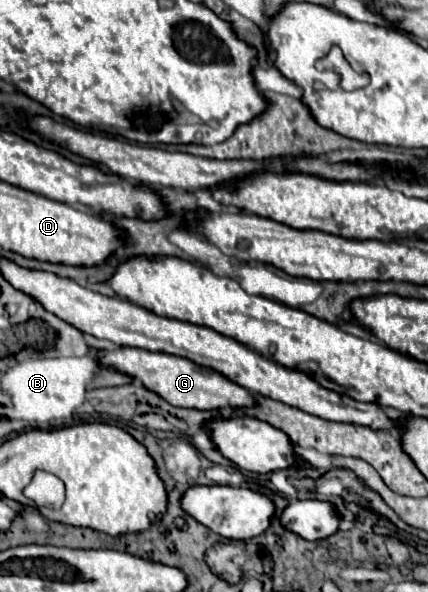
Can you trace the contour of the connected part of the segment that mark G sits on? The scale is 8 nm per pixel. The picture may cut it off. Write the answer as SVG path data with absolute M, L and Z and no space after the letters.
M122 347L118 351L98 351L98 359L106 367L112 367L134 379L140 379L146 389L158 393L174 407L192 407L200 411L212 411L212 409L238 411L238 409L256 407L256 395L252 391L240 387L238 383L230 381L218 371L200 367L184 357L176 357L168 353L152 353L136 347Z

